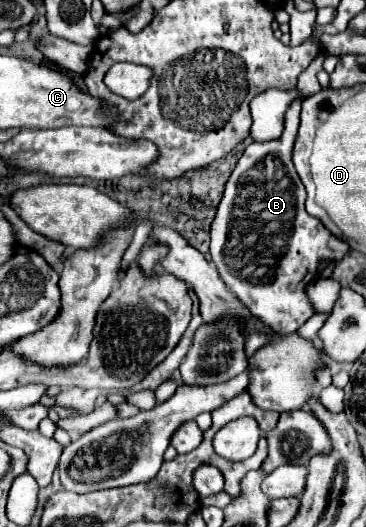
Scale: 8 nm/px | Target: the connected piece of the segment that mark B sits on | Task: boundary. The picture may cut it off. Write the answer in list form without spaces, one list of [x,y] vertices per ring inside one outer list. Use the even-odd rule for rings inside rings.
[[[306,96],[298,98],[292,104],[292,108],[288,108],[284,132],[278,140],[252,142],[244,150],[232,176],[226,182],[224,196],[218,204],[216,216],[210,226],[210,238],[212,238],[210,254],[212,254],[212,262],[218,268],[220,278],[240,300],[244,300],[244,304],[252,310],[252,314],[262,318],[264,324],[268,324],[272,330],[276,330],[282,336],[296,332],[314,314],[306,296],[306,284],[318,276],[318,264],[340,262],[350,250],[346,240],[330,234],[318,218],[310,216],[304,210],[306,190],[292,164],[292,148],[300,124],[300,110],[304,98]]]

